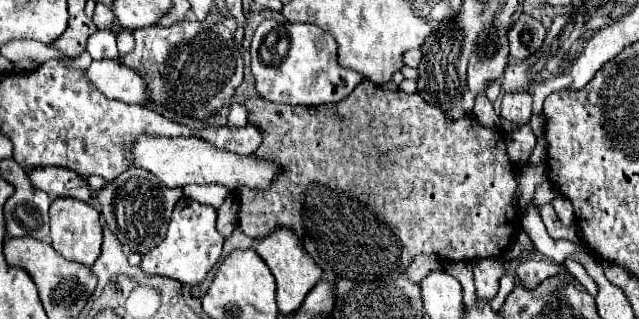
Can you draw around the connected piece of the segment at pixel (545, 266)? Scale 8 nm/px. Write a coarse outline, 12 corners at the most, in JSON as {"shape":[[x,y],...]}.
{"shape":[[526,260],[516,276],[522,286],[536,288],[542,280],[564,272],[550,260]]}

